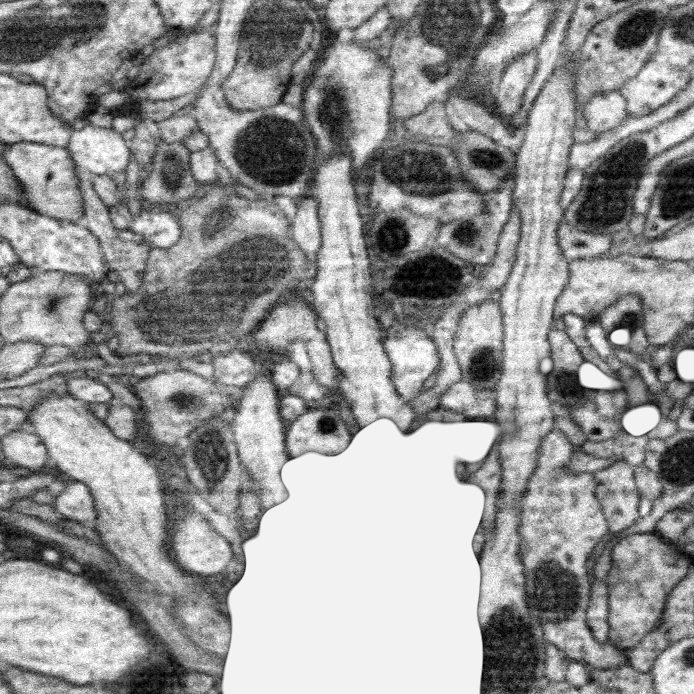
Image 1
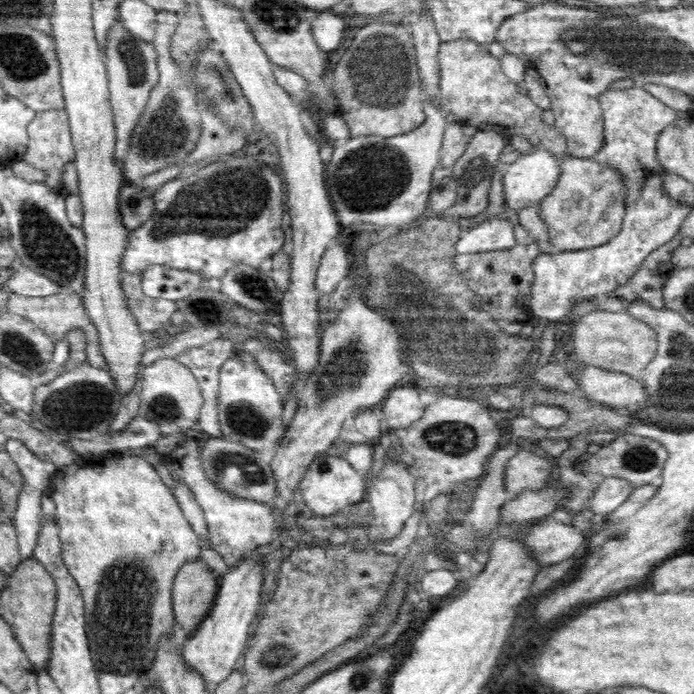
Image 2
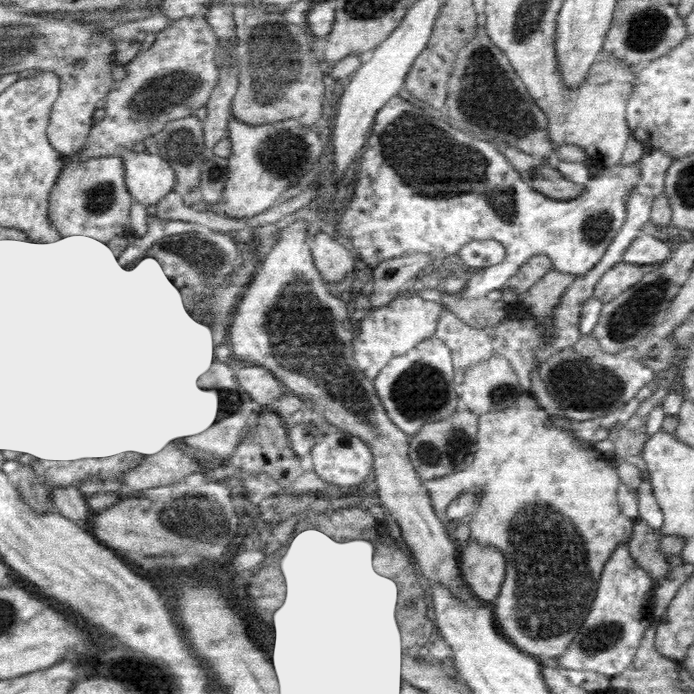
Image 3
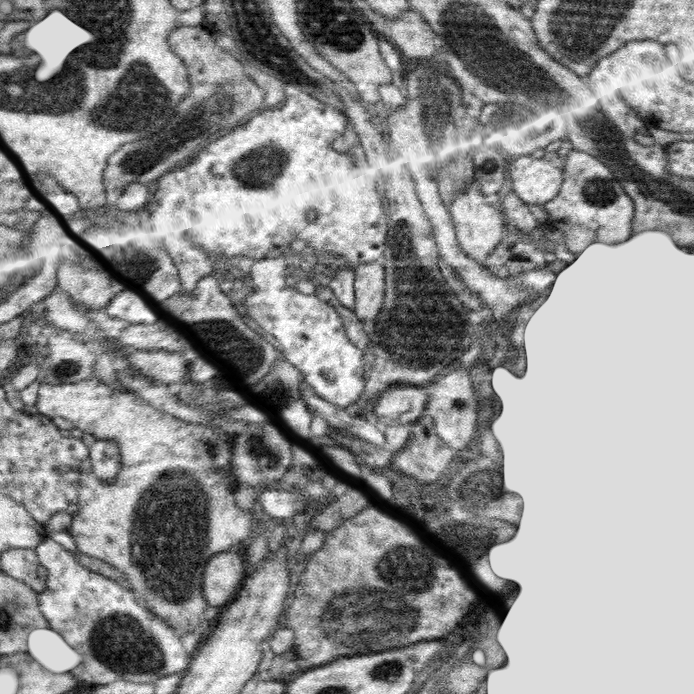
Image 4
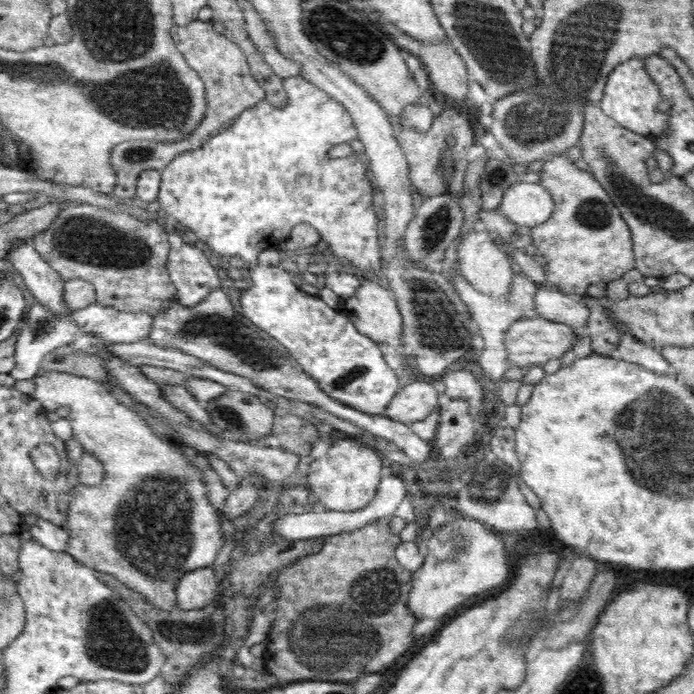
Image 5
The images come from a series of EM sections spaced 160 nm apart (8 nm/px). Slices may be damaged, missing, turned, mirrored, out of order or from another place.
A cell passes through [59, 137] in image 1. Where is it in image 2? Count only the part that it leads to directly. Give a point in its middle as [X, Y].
[632, 120]

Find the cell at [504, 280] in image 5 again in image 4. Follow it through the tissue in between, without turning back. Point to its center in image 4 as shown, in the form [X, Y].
[478, 228]

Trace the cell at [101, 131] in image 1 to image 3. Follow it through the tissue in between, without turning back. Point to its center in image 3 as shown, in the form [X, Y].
[149, 178]

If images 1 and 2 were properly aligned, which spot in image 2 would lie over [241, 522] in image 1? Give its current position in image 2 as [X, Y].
[412, 553]

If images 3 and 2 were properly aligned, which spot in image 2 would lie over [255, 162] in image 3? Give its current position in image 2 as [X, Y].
[400, 181]

